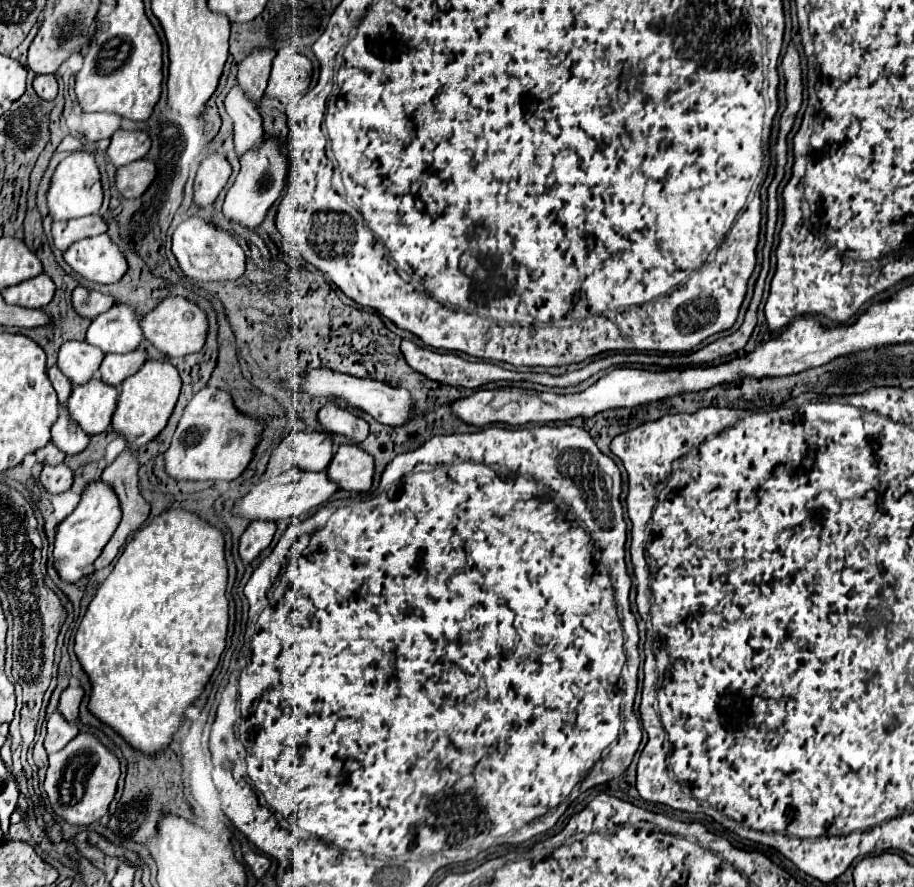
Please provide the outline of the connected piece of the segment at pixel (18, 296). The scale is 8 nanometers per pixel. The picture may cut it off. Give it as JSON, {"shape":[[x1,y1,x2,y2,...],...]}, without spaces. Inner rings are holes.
{"shape":[[42,273,32,277,30,281,6,287,2,291,2,297,8,305,18,305,18,307,26,307,26,309,42,309,52,301,54,295,54,283,52,279]]}

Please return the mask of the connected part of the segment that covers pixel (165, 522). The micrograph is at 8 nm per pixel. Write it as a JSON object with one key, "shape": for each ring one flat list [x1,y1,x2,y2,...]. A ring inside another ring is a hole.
{"shape":[[172,509,162,513,160,517,156,517,150,525,142,527,134,539,126,545,126,549,122,551,122,555,118,557,112,573,108,575,108,579,98,587,94,599,90,601,86,615,82,617,82,623,78,627,76,633,76,643,74,643,74,653,84,669,84,673,90,679,92,685,92,693,90,693,90,701,88,701,88,711,102,721,104,725,108,725,110,729,114,729,128,745,132,745,132,749,146,753,146,755,160,755,164,749,168,749,168,745,172,743,174,733,180,729,182,721,184,721,184,711,202,695,202,691,206,689,208,679,212,677,220,655,226,647,226,627,228,627,228,599,224,595,226,591,226,559,224,559,224,537,218,529,206,525,204,521,200,521,196,515,184,511,184,509]]}

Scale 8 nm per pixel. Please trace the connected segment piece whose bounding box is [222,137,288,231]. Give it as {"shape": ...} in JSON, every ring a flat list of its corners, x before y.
{"shape":[[266,137,264,145,260,149,250,151,240,159,240,165,242,165,242,169,236,177,236,183,226,193,226,201,224,201,222,211,230,221,254,231,262,225,272,203,282,195,286,175,288,175,288,163,286,163,286,157,280,153,276,141]]}

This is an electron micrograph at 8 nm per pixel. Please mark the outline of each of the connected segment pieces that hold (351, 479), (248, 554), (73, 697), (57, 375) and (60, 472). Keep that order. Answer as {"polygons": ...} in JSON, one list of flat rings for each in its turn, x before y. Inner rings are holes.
{"polygons":[[[342,445,334,453,326,475,338,485,338,489,368,491,374,477,374,459,358,445]],[[254,521,248,525,244,535,240,537,238,553,244,565,254,561,270,543,276,531,276,523,266,523,266,521]],[[70,685,70,687,64,689,64,693,60,695,58,711,64,713,64,719,68,719,70,723,78,719,78,707,80,707,82,697,84,697,84,691,82,691,80,685]],[[56,365,52,367,52,371,48,369,48,377,50,377,50,381,52,381,52,385,54,385,56,393,58,393,60,403,64,405,66,399,68,399,68,395,70,395,70,391,72,391,72,383,66,379,66,375,62,375,62,371]],[[60,463,56,467,44,465,42,475,40,475,40,483,48,493,60,495,72,487,72,471,64,463]]]}

